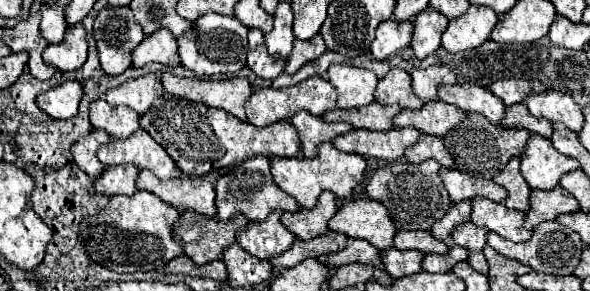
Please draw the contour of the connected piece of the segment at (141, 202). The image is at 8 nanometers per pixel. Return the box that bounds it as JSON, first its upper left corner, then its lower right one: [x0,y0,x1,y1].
[78,189,182,273]

